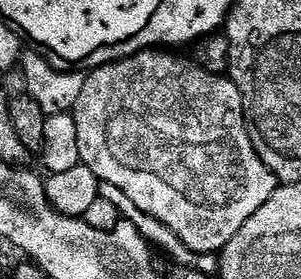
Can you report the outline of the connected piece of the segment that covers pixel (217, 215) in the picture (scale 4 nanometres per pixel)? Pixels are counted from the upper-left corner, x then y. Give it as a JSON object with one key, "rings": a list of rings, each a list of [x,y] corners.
{"rings":[[[166,49],[141,51],[132,57],[109,63],[89,72],[85,76],[84,89],[81,90],[80,99],[76,101],[72,114],[80,140],[81,166],[92,169],[92,173],[96,173],[96,177],[101,182],[116,185],[119,196],[123,200],[127,199],[135,207],[135,212],[148,215],[156,222],[163,223],[168,229],[172,229],[172,233],[176,233],[176,237],[180,237],[180,241],[184,241],[188,249],[197,251],[200,255],[208,255],[221,252],[222,248],[228,245],[228,241],[232,241],[232,237],[240,233],[244,221],[248,221],[248,217],[252,217],[252,213],[256,213],[256,209],[260,209],[260,205],[264,205],[264,201],[272,197],[272,193],[280,184],[274,172],[268,169],[268,165],[260,161],[252,145],[250,128],[246,126],[246,110],[242,104],[240,89],[236,89],[234,82],[226,75],[213,75],[200,69],[189,58],[177,59],[174,55],[177,54]]]}

